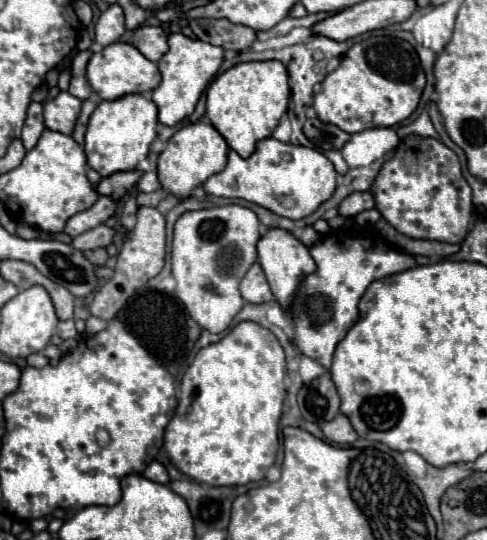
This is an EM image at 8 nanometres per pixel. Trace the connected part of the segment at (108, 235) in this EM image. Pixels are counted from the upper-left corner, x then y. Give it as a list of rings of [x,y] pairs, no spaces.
[[[105,224],[89,230],[89,232],[83,232],[79,234],[77,238],[73,238],[71,246],[77,248],[77,250],[95,250],[95,248],[107,248],[111,242],[113,242],[113,236],[115,236],[115,228],[109,228]]]

